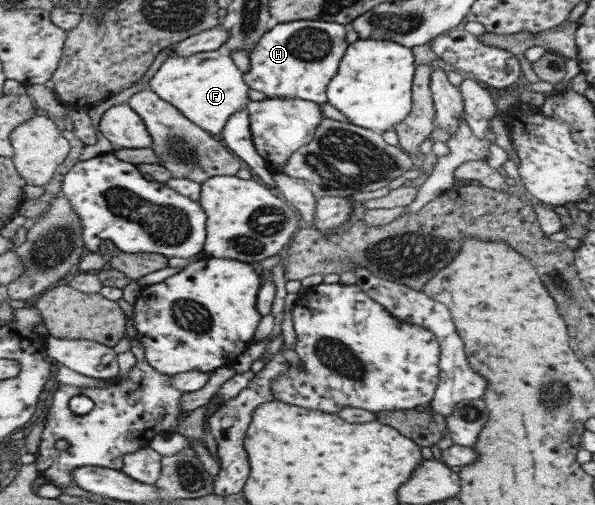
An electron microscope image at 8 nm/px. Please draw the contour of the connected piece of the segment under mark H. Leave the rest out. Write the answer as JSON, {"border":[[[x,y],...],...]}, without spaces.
{"border":[[[295,19],[289,22],[272,22],[270,29],[255,42],[250,52],[249,70],[242,73],[243,82],[266,98],[300,98],[317,104],[326,102],[327,83],[336,73],[339,61],[346,46],[343,25],[336,22],[323,22],[323,19]]]}

